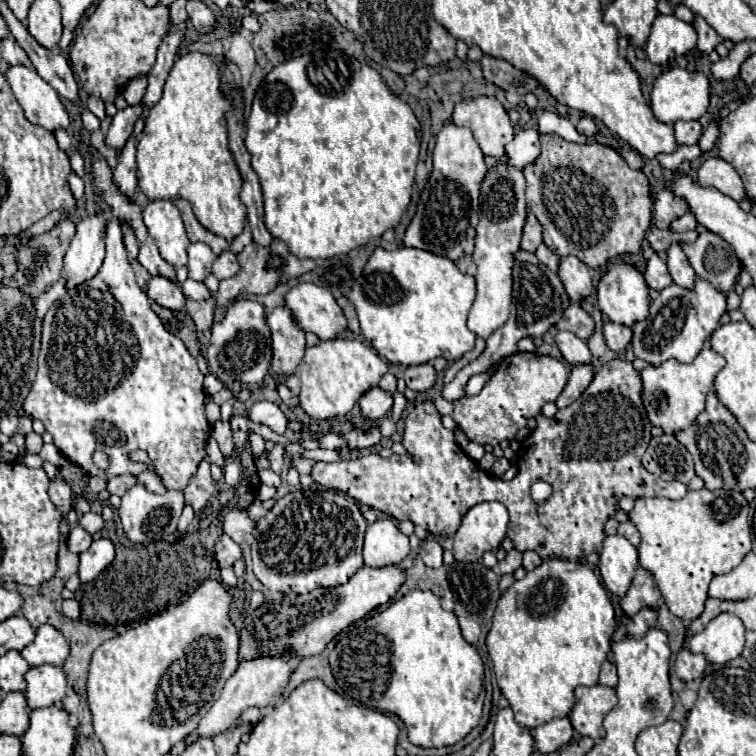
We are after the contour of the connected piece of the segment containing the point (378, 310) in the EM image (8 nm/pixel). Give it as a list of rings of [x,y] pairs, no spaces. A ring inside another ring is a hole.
[[[406,246],[396,250],[376,248],[368,264],[364,266],[362,276],[354,282],[348,294],[348,300],[356,308],[362,336],[372,344],[372,348],[376,348],[376,352],[382,358],[402,366],[424,364],[438,356],[444,356],[448,362],[452,362],[470,352],[474,348],[476,334],[468,330],[466,318],[474,298],[476,298],[474,278],[462,274],[454,262],[448,262],[448,258],[440,258],[436,254],[428,254],[426,250]]]

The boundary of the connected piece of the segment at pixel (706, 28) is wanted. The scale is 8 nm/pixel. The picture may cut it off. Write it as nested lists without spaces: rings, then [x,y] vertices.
[[[696,16],[696,20],[694,20],[694,28],[698,32],[698,46],[696,48],[702,54],[710,54],[720,42],[724,42],[724,38],[718,36],[716,30],[712,30],[712,26],[704,18],[700,18],[700,16]]]

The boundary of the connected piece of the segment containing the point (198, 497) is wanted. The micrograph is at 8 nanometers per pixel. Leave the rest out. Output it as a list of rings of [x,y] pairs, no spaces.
[[[204,460],[200,462],[198,472],[192,476],[188,488],[184,490],[184,502],[192,506],[196,514],[200,514],[208,506],[214,494],[216,494],[216,484],[212,482],[212,476],[210,476],[210,464]]]

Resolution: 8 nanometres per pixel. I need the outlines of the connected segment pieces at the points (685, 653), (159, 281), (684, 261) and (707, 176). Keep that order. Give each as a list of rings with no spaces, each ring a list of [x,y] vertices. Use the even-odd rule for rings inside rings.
[[[682,648],[682,650],[678,652],[674,670],[676,670],[676,674],[678,674],[680,680],[692,682],[692,680],[702,678],[706,664],[708,664],[708,662],[706,662],[706,658],[704,658],[702,654],[692,654],[690,650]]]
[[[154,276],[150,280],[150,284],[148,284],[148,296],[156,304],[160,304],[160,306],[164,306],[168,310],[182,310],[184,304],[186,304],[186,298],[184,298],[180,286],[174,284],[168,278],[162,278],[162,276]]]
[[[672,244],[668,248],[668,270],[670,276],[674,280],[674,284],[686,288],[686,290],[694,290],[694,280],[696,280],[696,272],[690,266],[686,254],[680,250],[678,244]]]
[[[706,158],[704,164],[698,170],[698,178],[696,182],[700,186],[710,186],[720,190],[724,196],[730,196],[736,202],[742,202],[746,198],[744,192],[744,184],[740,180],[740,176],[736,174],[736,170],[724,162],[722,158]]]

